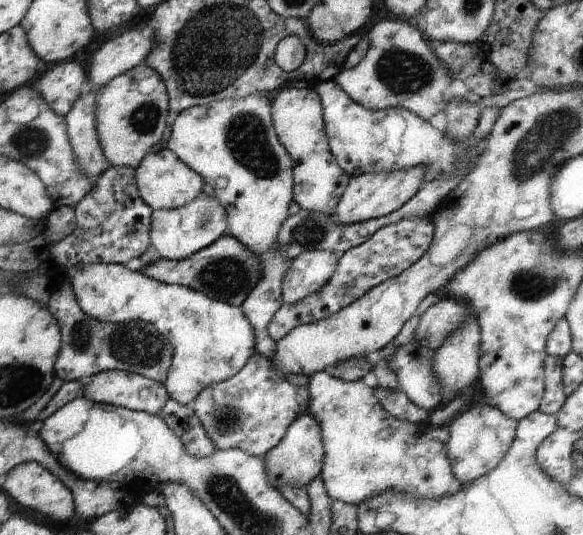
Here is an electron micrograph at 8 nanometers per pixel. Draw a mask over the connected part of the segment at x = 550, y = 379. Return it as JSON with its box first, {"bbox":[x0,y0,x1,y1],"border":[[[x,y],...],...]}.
{"bbox":[539,355,567,414],"border":[[[546,355],[544,359],[545,385],[539,411],[556,414],[562,408],[567,396],[563,391],[561,368],[563,358]]]}

